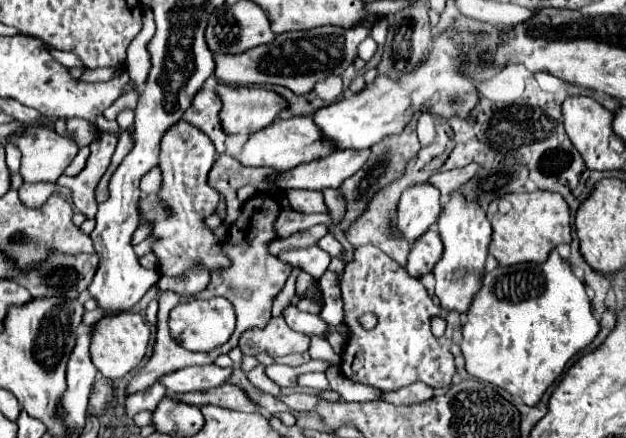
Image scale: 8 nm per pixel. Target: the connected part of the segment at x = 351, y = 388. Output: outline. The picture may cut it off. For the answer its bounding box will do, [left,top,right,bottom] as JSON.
[325,367,381,403]

